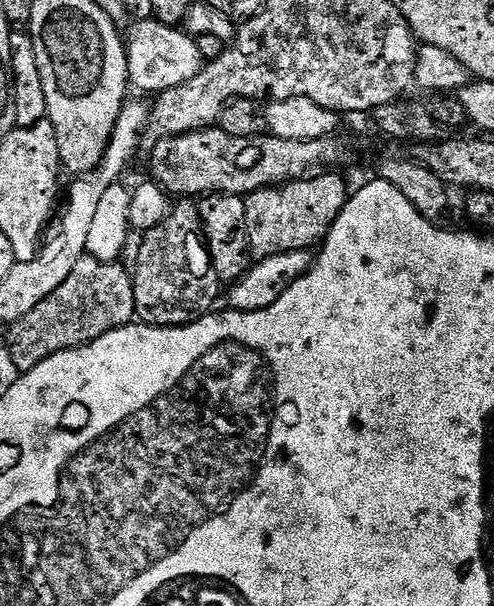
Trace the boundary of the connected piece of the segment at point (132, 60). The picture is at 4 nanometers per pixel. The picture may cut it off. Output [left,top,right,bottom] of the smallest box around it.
[125,18,203,91]

